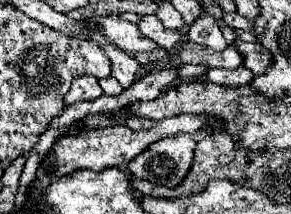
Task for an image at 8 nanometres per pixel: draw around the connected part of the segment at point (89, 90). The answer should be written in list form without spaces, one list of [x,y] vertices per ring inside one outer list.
[[[77,76],[65,96],[65,104],[73,104],[73,102],[79,102],[79,100],[95,100],[103,94],[97,78],[93,76]]]

